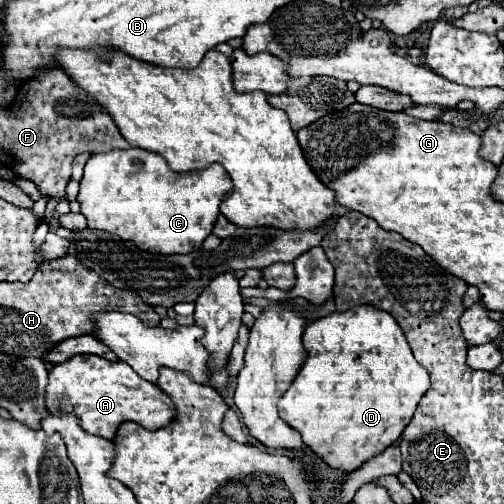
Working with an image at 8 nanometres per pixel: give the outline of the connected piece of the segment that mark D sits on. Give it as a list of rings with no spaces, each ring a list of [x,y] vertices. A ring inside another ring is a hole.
[[[357,306],[353,310],[347,310],[347,312],[333,312],[325,318],[319,318],[311,324],[307,324],[307,330],[303,332],[303,348],[307,352],[307,358],[305,358],[305,364],[303,368],[299,370],[297,378],[293,380],[293,384],[289,386],[289,390],[281,396],[279,400],[279,416],[281,420],[285,420],[291,428],[295,428],[301,436],[303,436],[303,442],[305,446],[309,446],[325,464],[329,464],[331,468],[335,470],[343,470],[343,472],[355,472],[359,470],[367,460],[371,460],[373,456],[381,454],[385,448],[389,448],[391,444],[395,444],[401,436],[401,432],[405,430],[405,426],[411,422],[417,406],[419,406],[419,400],[423,398],[423,394],[429,390],[429,374],[425,368],[419,366],[419,362],[413,358],[413,352],[409,350],[409,344],[401,332],[401,328],[397,326],[397,322],[385,314],[383,310],[377,310],[375,306]]]

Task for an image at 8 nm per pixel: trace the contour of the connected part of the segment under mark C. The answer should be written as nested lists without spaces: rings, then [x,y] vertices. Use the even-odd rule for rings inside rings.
[[[129,148],[99,152],[89,158],[81,178],[77,202],[81,204],[81,214],[87,218],[89,228],[117,234],[121,240],[131,240],[137,248],[149,250],[153,254],[189,254],[201,248],[203,240],[211,234],[219,216],[221,200],[225,200],[229,192],[233,192],[233,182],[219,164],[199,172],[173,174],[163,156],[143,148]]]

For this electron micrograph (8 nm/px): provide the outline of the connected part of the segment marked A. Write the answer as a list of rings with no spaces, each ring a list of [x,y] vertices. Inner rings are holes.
[[[73,356],[61,364],[55,364],[49,372],[49,384],[45,388],[47,410],[53,414],[73,414],[85,432],[111,440],[121,422],[137,422],[145,430],[157,430],[167,426],[175,416],[173,402],[157,390],[155,384],[139,378],[129,364],[109,362],[101,356]]]

